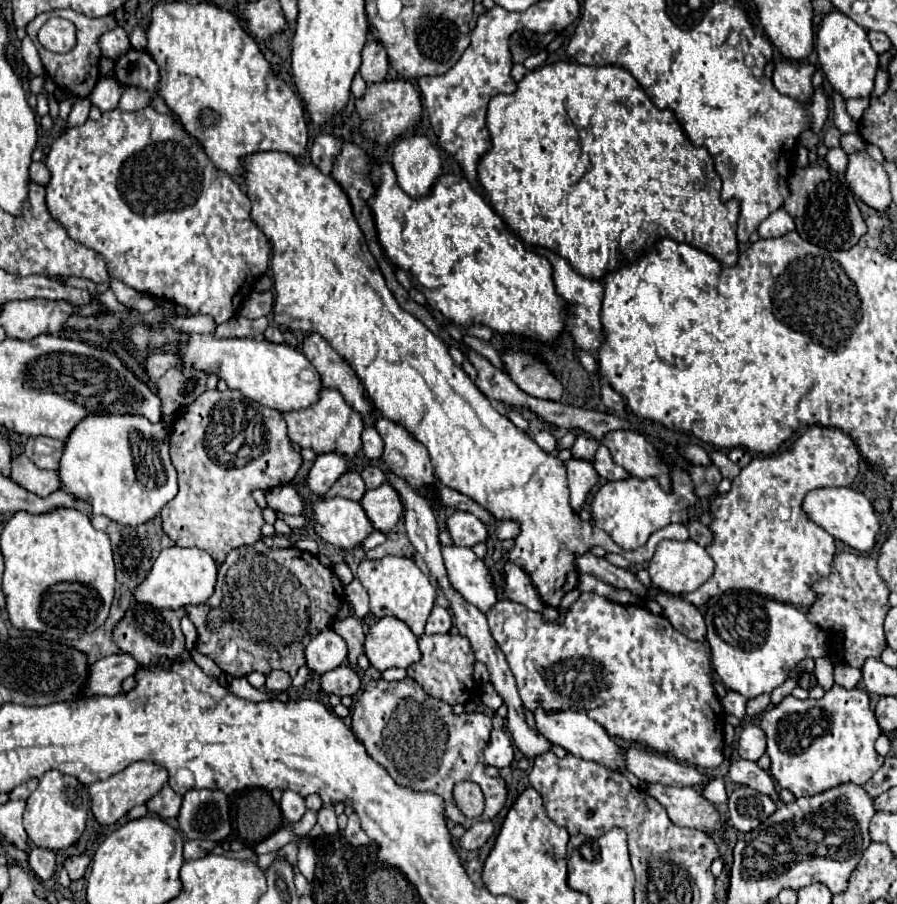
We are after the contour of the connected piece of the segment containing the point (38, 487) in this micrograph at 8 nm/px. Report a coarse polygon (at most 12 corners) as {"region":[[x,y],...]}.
{"region":[[25,454],[13,460],[11,480],[47,498],[57,472],[37,468]]}

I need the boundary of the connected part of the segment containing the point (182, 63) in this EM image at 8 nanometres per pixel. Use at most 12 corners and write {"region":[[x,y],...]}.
{"region":[[153,8],[151,94],[213,164],[303,158],[301,100],[235,14]]}

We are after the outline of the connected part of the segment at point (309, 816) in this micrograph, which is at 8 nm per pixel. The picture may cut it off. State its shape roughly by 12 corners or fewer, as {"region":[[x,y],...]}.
{"region":[[307,810],[291,824],[295,838],[307,836],[317,822],[317,812]]}

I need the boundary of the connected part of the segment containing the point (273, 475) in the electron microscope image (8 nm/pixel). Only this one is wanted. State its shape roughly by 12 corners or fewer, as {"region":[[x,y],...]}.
{"region":[[205,390],[169,430],[177,546],[261,540],[301,454],[279,410]]}

